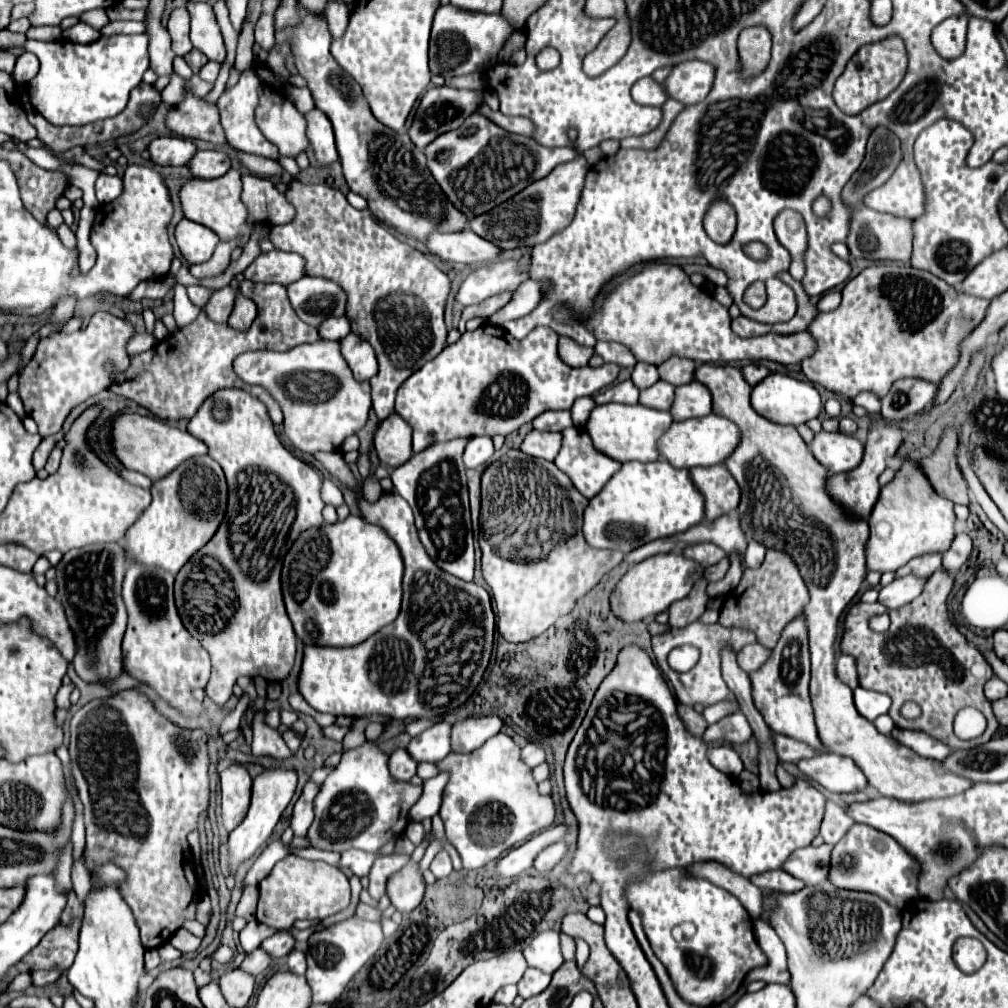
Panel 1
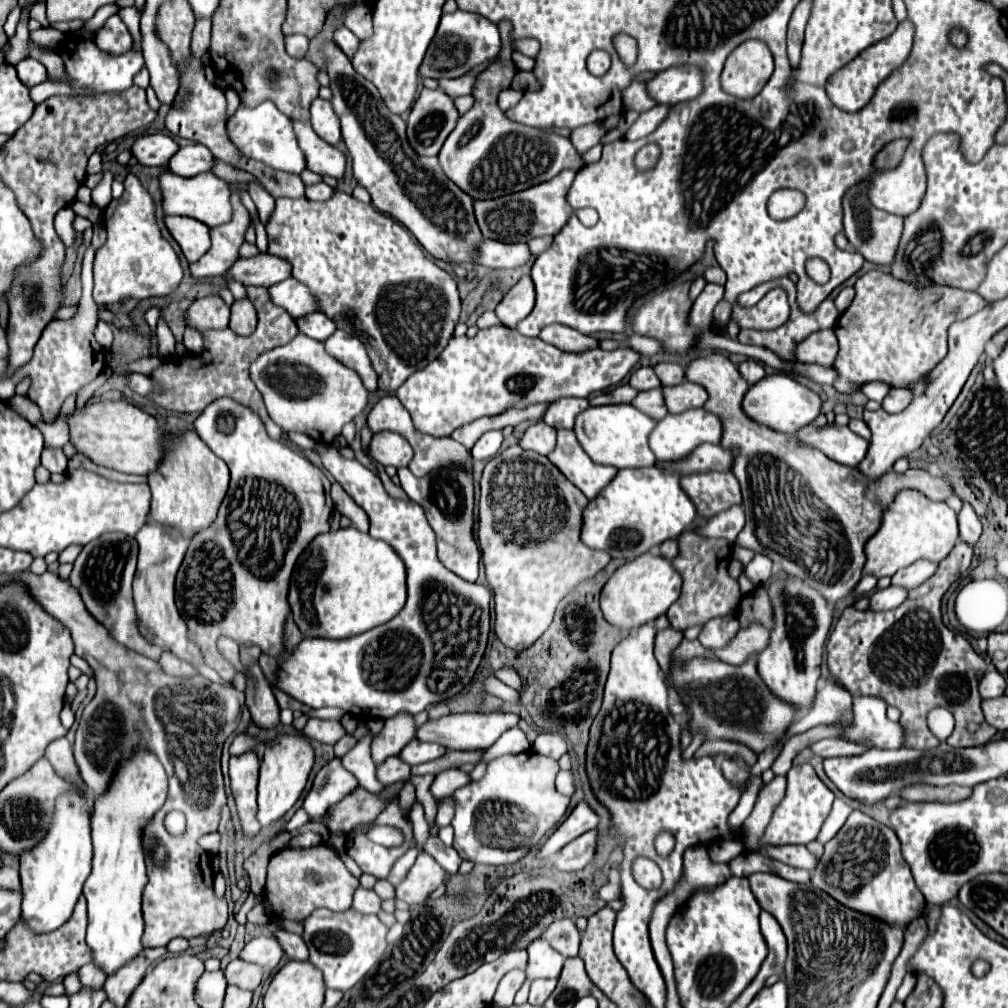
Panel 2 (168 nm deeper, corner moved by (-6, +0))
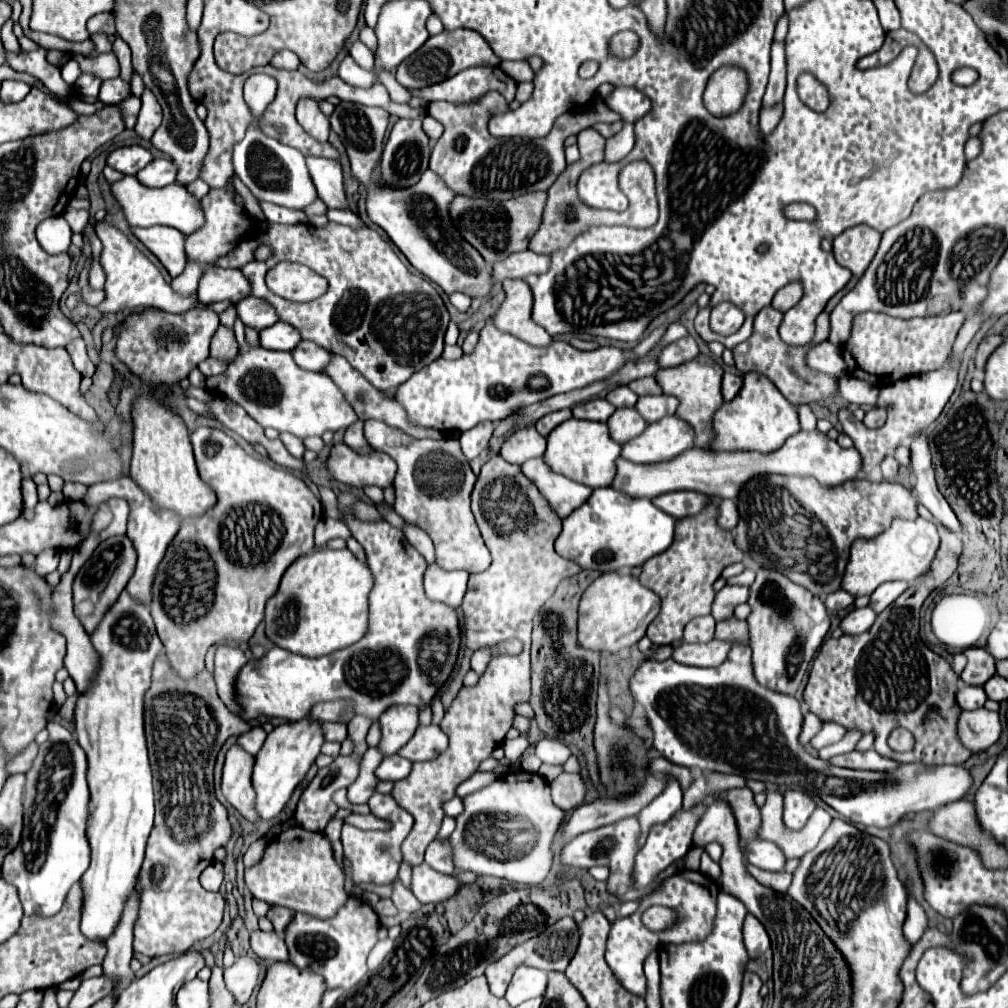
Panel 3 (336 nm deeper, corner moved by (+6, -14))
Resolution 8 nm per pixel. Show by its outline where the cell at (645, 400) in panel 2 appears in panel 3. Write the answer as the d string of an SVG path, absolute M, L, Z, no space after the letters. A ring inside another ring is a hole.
M620 408L612 414L612 420L608 420L608 426L612 428L612 438L620 440L624 444L624 442L640 436L648 424L638 414L636 408Z

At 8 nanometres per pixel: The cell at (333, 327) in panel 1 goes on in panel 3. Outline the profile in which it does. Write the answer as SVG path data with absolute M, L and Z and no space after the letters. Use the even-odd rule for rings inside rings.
M278 322L272 328L264 328L260 332L260 344L266 350L284 350L292 352L302 342L302 336L296 328L286 322Z

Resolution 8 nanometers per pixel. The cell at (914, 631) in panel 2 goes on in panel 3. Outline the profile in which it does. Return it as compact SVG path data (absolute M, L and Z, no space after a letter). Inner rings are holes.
M938 524L940 532L940 548L936 554L936 560L932 562L932 568L914 580L914 584L884 612L878 614L876 622L870 630L858 636L840 636L840 638L826 638L824 644L818 650L818 656L812 662L812 670L808 676L808 684L804 690L804 702L810 706L810 712L816 714L822 722L836 722L844 728L860 728L862 732L874 732L876 742L874 750L886 758L892 758L896 762L926 762L926 764L964 764L972 752L964 748L964 744L958 738L958 718L962 714L962 708L956 702L958 692L958 680L960 676L952 670L952 666L932 652L922 640L920 640L920 608L924 600L930 596L932 590L942 586L958 568L958 558L962 554L962 542L956 534L946 532L944 526ZM894 728L908 728L914 738L914 750L912 752L894 752L888 748L886 738L890 730Z

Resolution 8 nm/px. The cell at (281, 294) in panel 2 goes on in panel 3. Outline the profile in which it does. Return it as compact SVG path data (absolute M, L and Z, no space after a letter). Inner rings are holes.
M248 296L248 300L242 300L242 304L236 304L240 320L256 330L264 330L268 326L274 326L280 318L276 310L266 302L256 296Z

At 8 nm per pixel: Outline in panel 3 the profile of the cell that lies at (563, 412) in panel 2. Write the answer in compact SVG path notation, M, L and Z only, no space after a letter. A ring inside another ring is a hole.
M570 410L552 412L552 414L548 414L548 416L544 416L544 418L540 418L540 420L536 422L536 430L546 438L558 424L562 424L562 422L566 422L566 420L570 420L570 418L572 418L572 412L570 412Z

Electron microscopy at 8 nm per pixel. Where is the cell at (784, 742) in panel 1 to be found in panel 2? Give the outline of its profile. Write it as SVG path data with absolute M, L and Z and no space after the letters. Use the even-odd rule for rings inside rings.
M826 738L826 740L818 740L810 746L816 754L820 754L822 758L832 758L832 756L854 756L854 754L862 754L868 750L868 746L858 744L858 742L850 742L850 740L842 740L842 738Z

